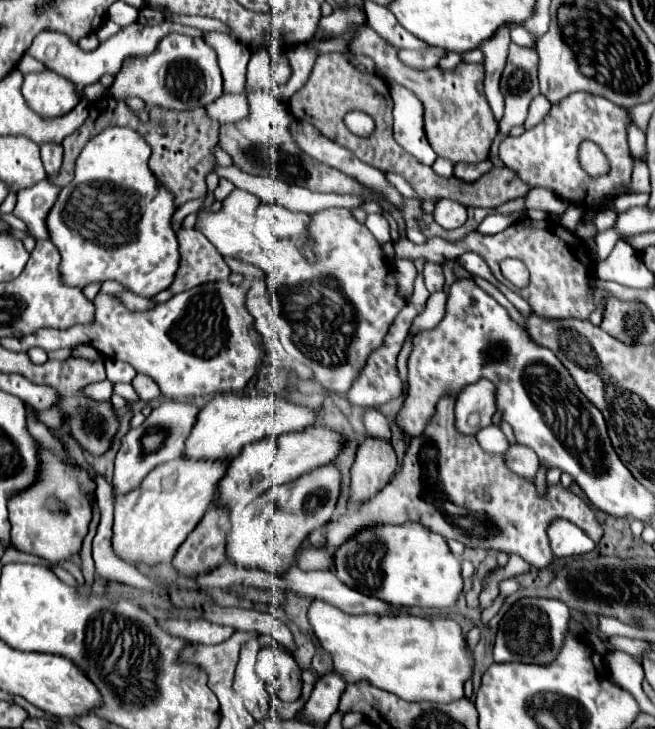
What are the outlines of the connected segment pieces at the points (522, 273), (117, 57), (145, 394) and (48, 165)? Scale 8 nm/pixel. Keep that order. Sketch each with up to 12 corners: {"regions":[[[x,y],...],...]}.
{"regions":[[[502,260],[504,278],[516,288],[528,284],[528,270],[520,260]],[[132,24],[84,52],[56,30],[40,32],[28,54],[76,84],[78,96],[130,54],[154,52],[170,32],[202,30]],[[136,376],[132,386],[140,400],[160,396],[158,384],[148,376]],[[40,144],[46,174],[58,174],[62,144]]]}

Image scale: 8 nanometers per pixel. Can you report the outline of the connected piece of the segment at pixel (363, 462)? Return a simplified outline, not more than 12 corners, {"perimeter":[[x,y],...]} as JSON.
{"perimeter":[[366,438],[352,464],[350,500],[366,502],[396,472],[392,446]]}

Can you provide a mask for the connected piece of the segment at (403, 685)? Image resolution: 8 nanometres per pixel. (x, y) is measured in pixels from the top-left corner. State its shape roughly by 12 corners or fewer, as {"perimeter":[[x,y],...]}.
{"perimeter":[[350,616],[310,625],[348,684],[464,698],[474,654],[454,620]]}

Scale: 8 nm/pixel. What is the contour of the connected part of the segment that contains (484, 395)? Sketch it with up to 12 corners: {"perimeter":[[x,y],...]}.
{"perimeter":[[490,380],[464,388],[456,428],[476,434],[492,424],[496,388]]}

